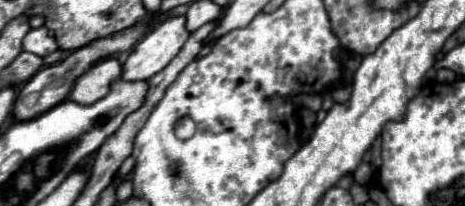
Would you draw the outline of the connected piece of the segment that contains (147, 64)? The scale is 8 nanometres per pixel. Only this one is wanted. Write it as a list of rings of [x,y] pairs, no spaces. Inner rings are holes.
[[[184,16],[164,20],[156,30],[146,34],[130,52],[122,66],[122,80],[150,80],[164,70],[188,40]]]

